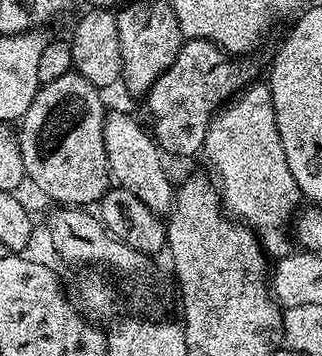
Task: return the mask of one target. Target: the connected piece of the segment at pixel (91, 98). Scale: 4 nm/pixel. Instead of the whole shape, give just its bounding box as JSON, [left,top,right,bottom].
[19,70,111,208]

